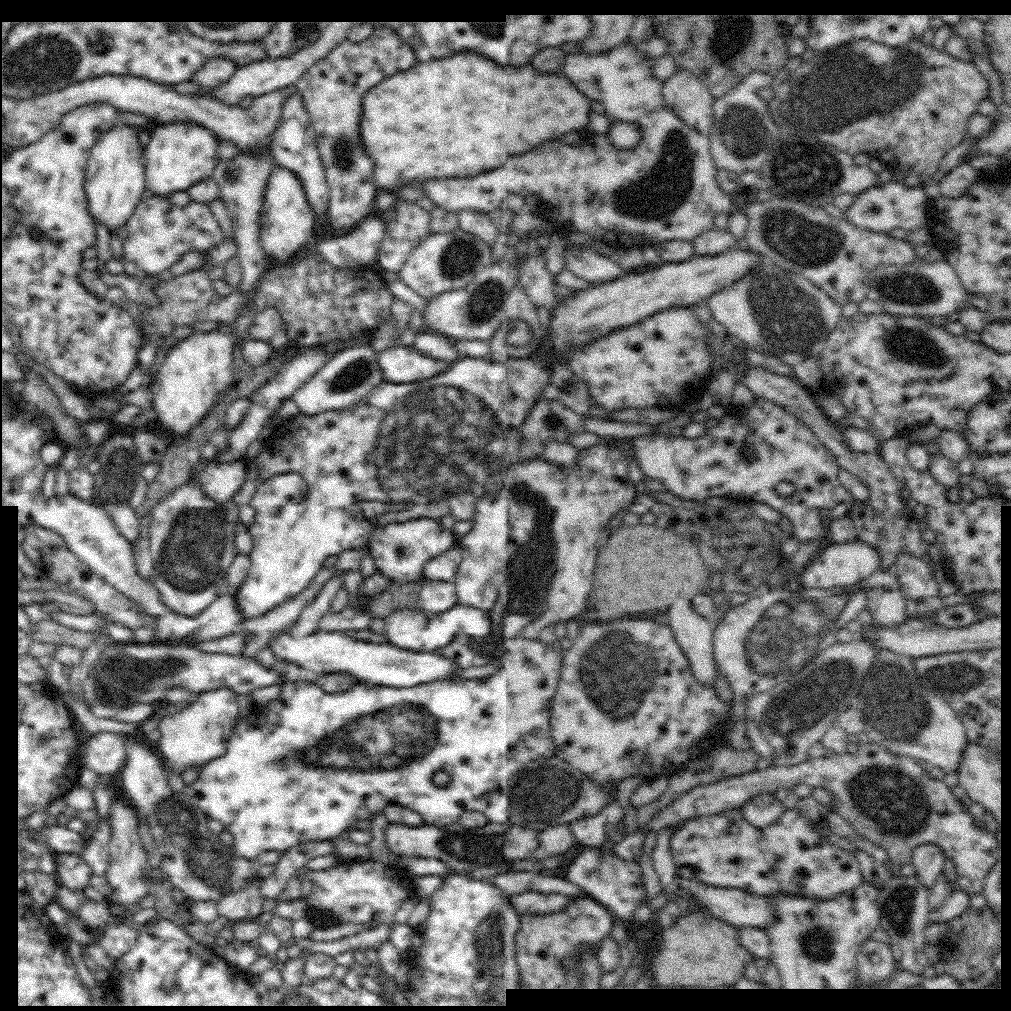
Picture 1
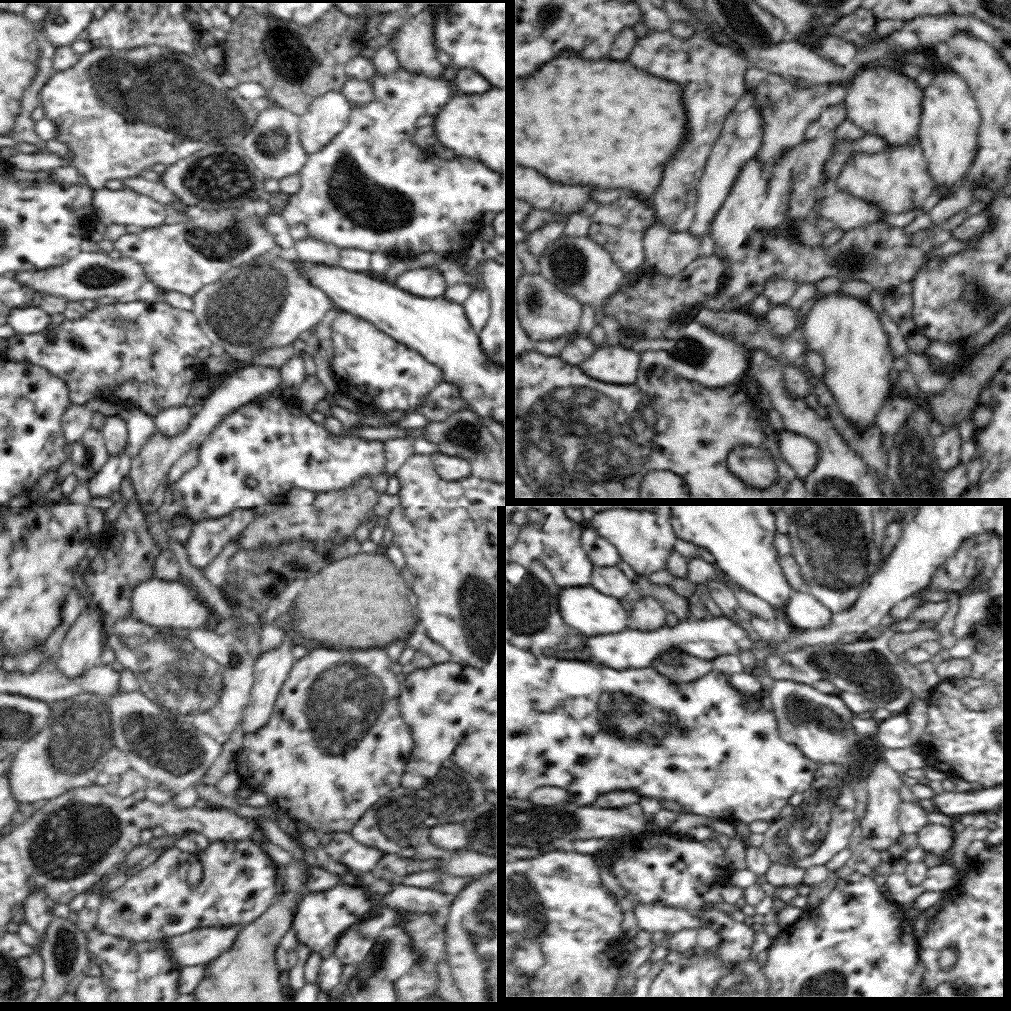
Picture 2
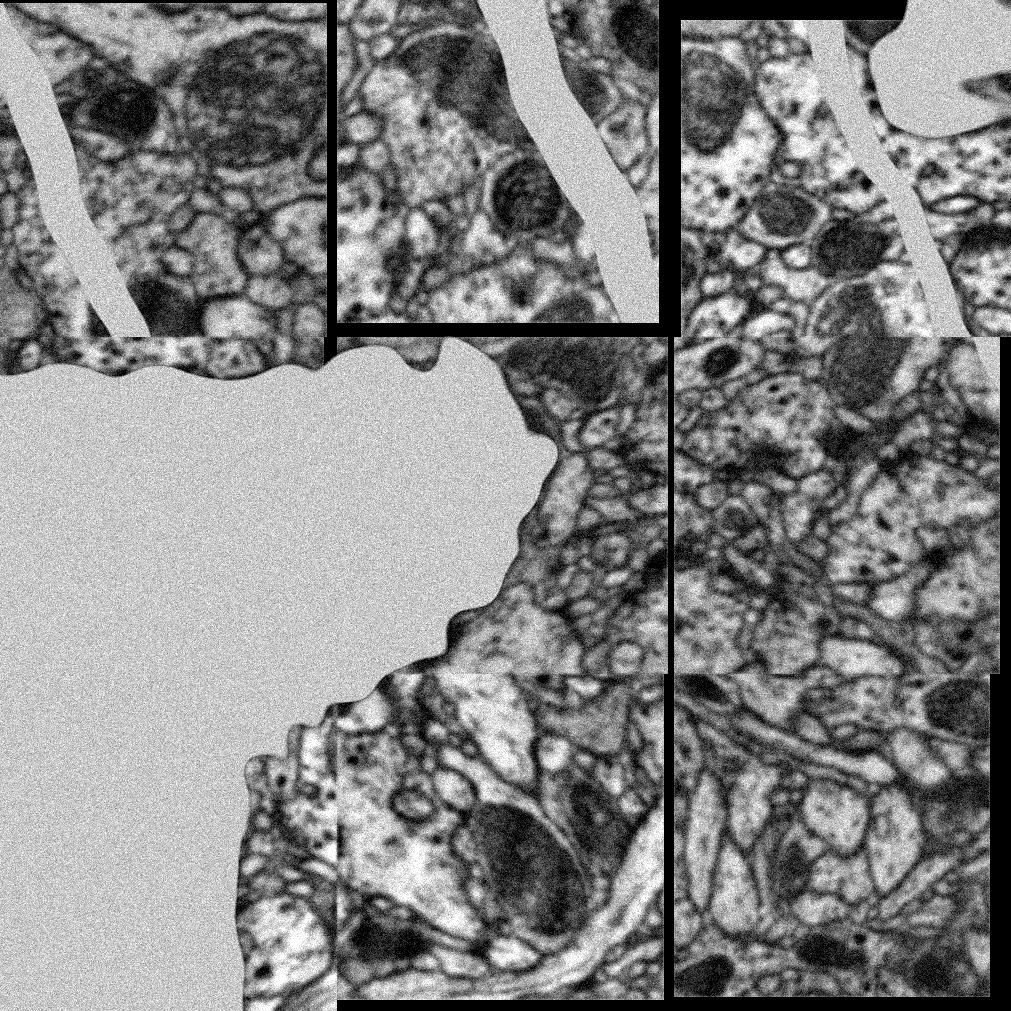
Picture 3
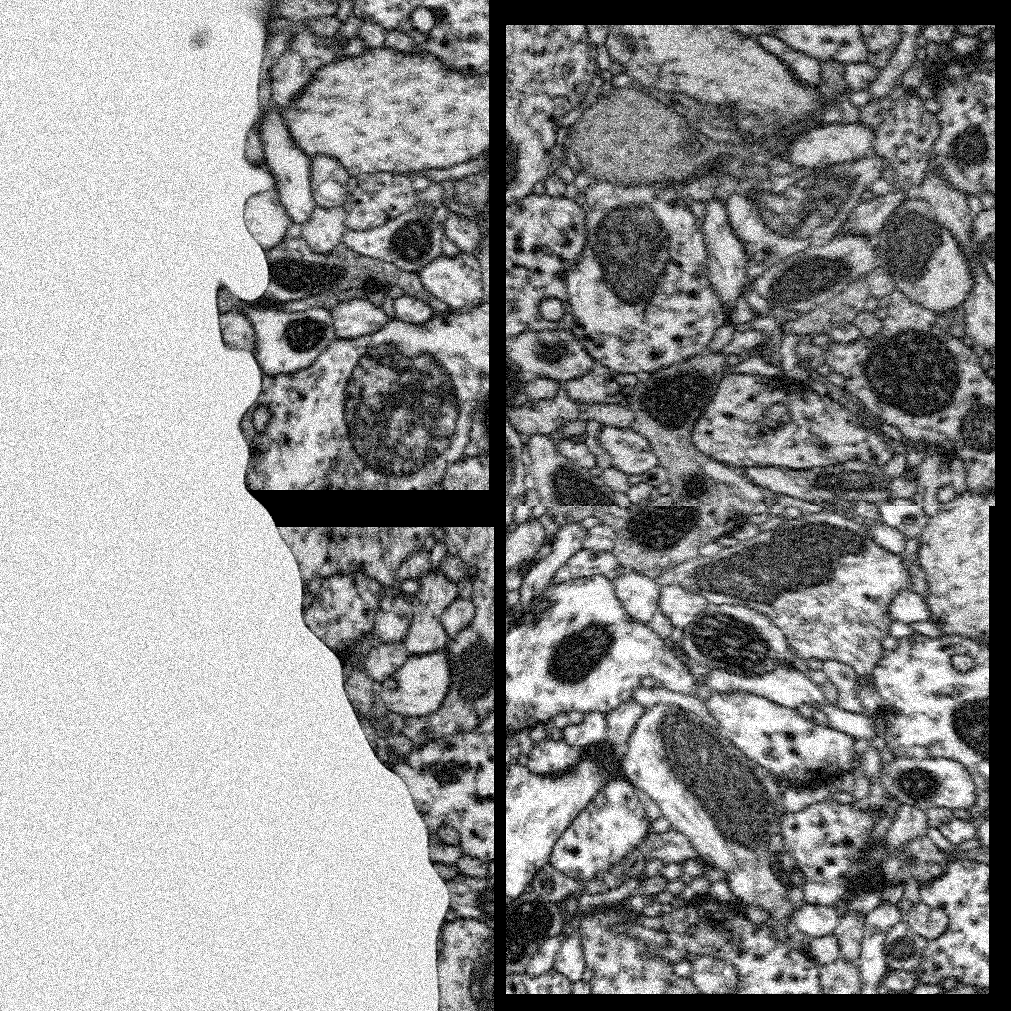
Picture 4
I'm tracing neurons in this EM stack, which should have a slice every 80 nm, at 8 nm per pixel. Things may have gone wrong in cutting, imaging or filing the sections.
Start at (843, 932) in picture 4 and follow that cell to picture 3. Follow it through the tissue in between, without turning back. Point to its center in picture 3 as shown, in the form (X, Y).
(798, 510)

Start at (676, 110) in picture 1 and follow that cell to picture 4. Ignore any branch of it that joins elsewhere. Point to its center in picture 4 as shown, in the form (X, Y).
(638, 594)

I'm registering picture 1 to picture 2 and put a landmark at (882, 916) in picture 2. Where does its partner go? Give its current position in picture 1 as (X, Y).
(136, 972)

